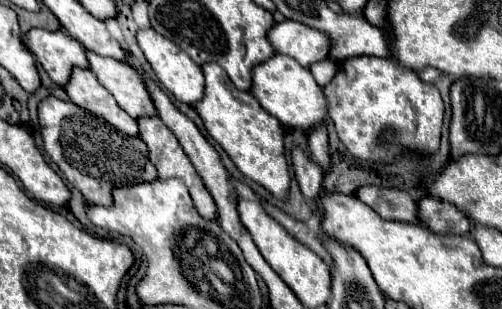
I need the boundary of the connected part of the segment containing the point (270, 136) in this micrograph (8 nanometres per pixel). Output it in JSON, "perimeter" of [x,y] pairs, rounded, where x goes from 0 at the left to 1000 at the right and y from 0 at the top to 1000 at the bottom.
{"perimeter":[[[404,207],[408,239],[408,311],[388,337],[416,440],[456,498],[472,550],[524,602],[556,647],[576,641],[576,537],[568,511],[568,414],[560,395],[528,362],[500,298],[472,291],[456,259],[452,233],[436,207]]]}

